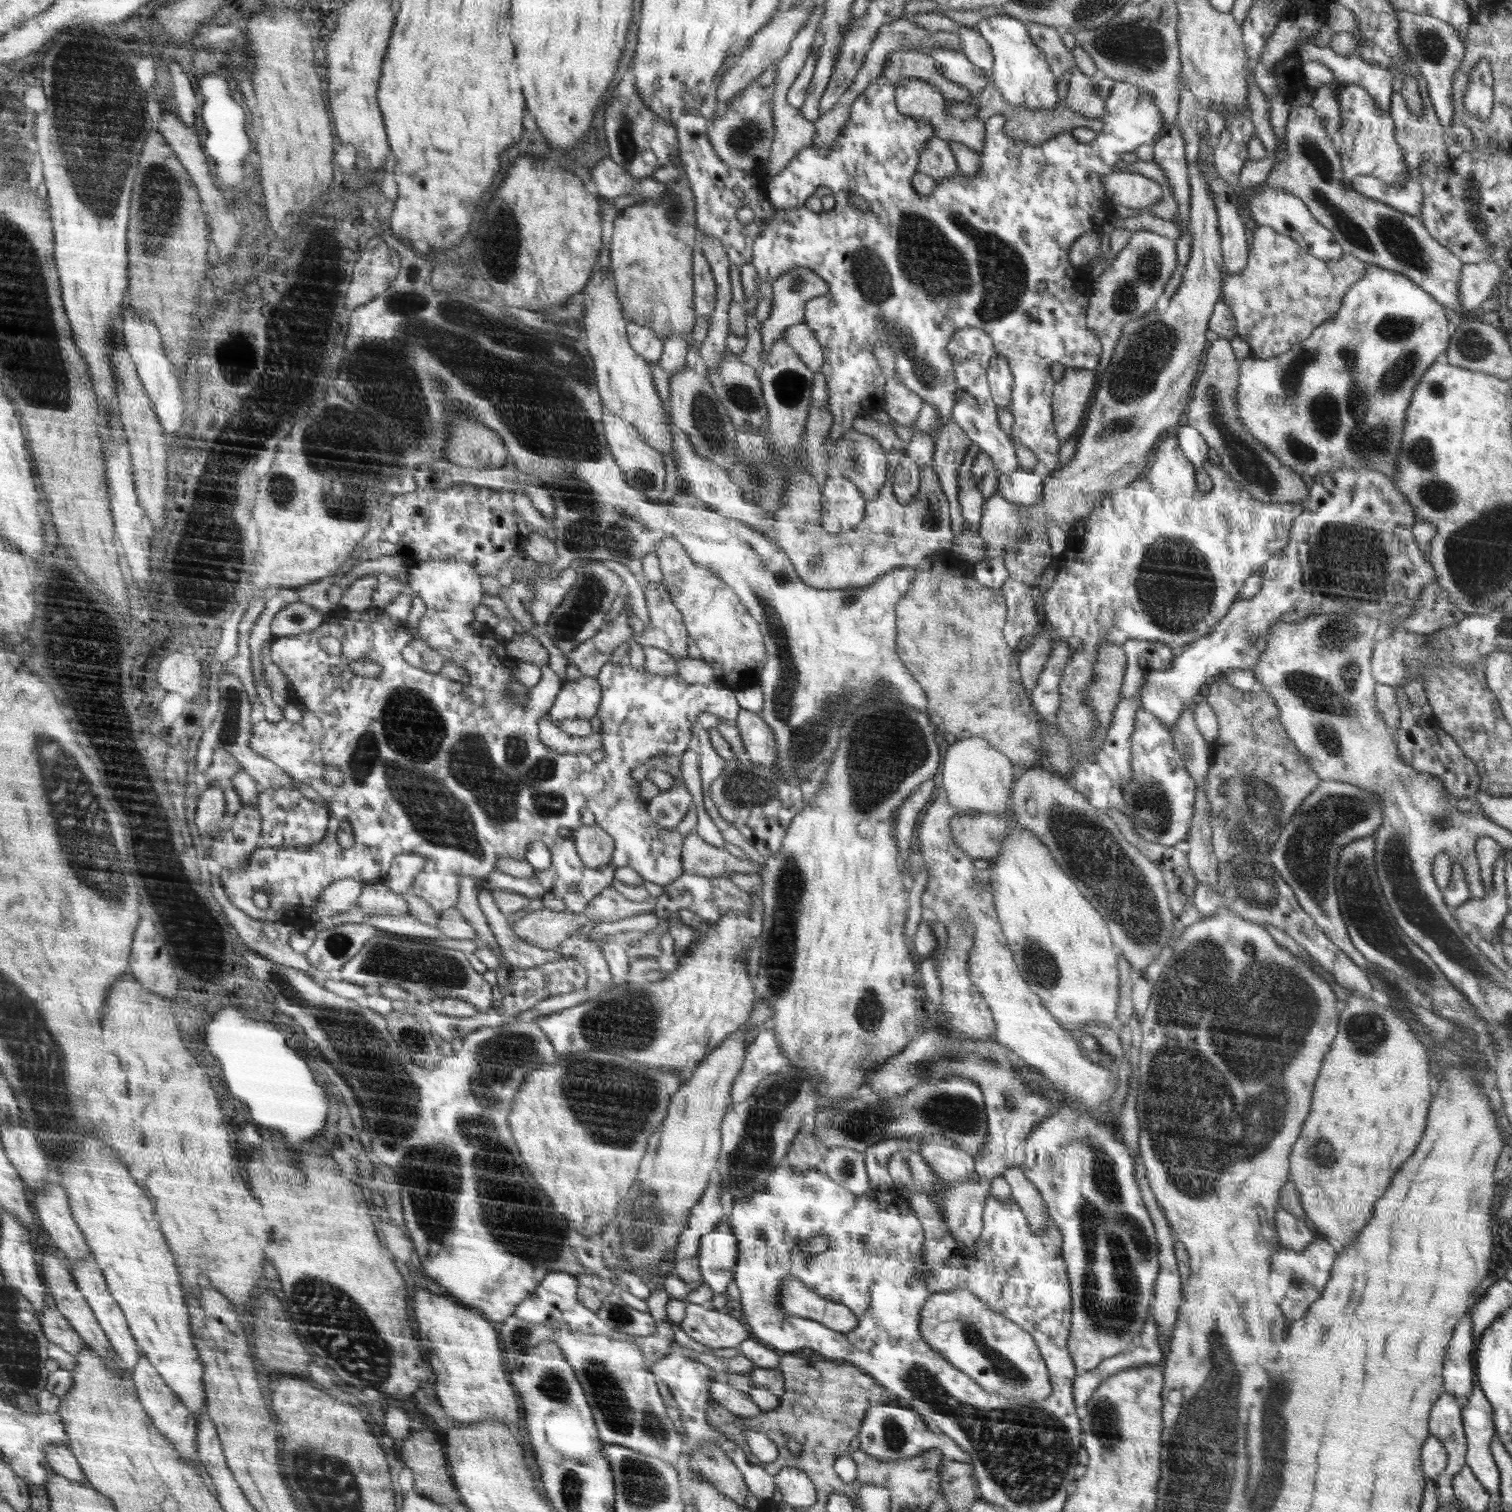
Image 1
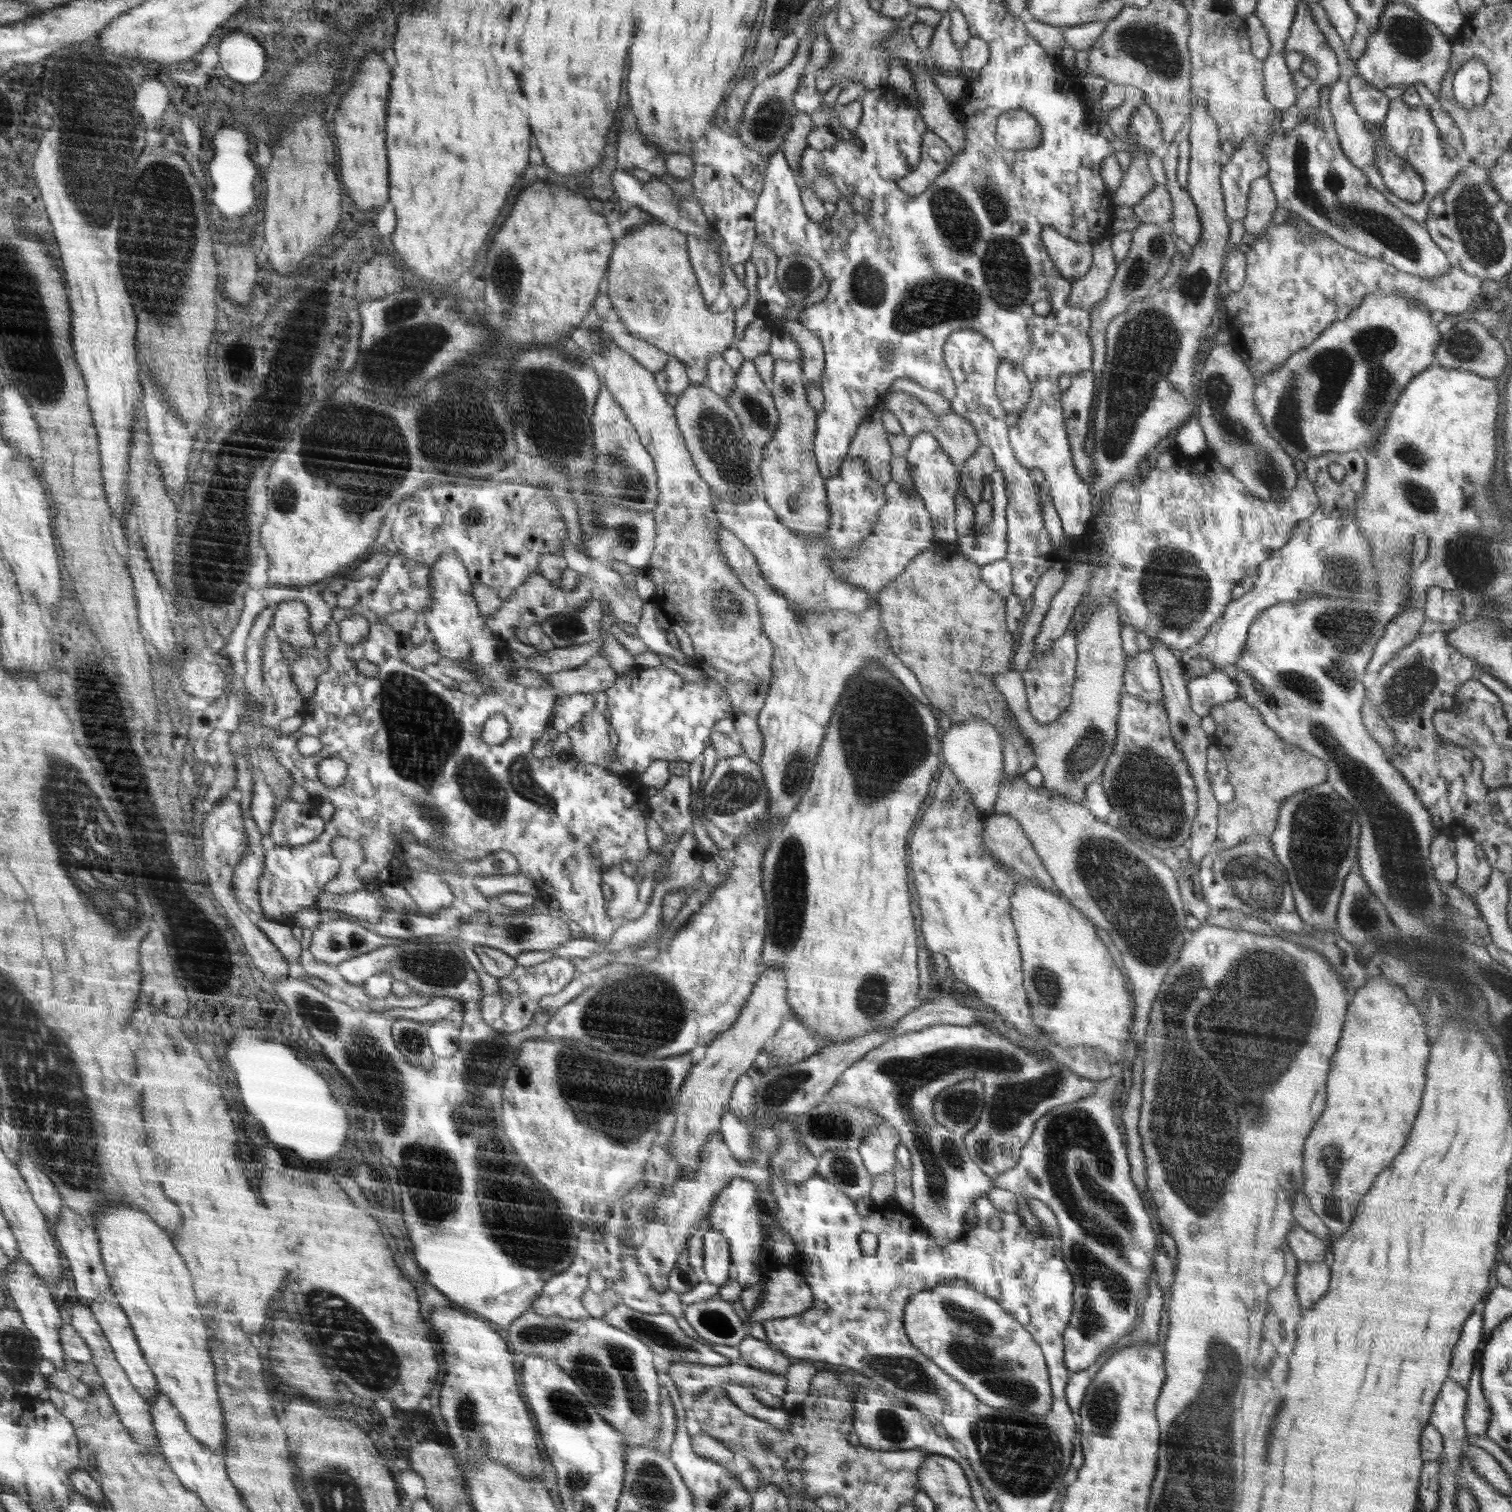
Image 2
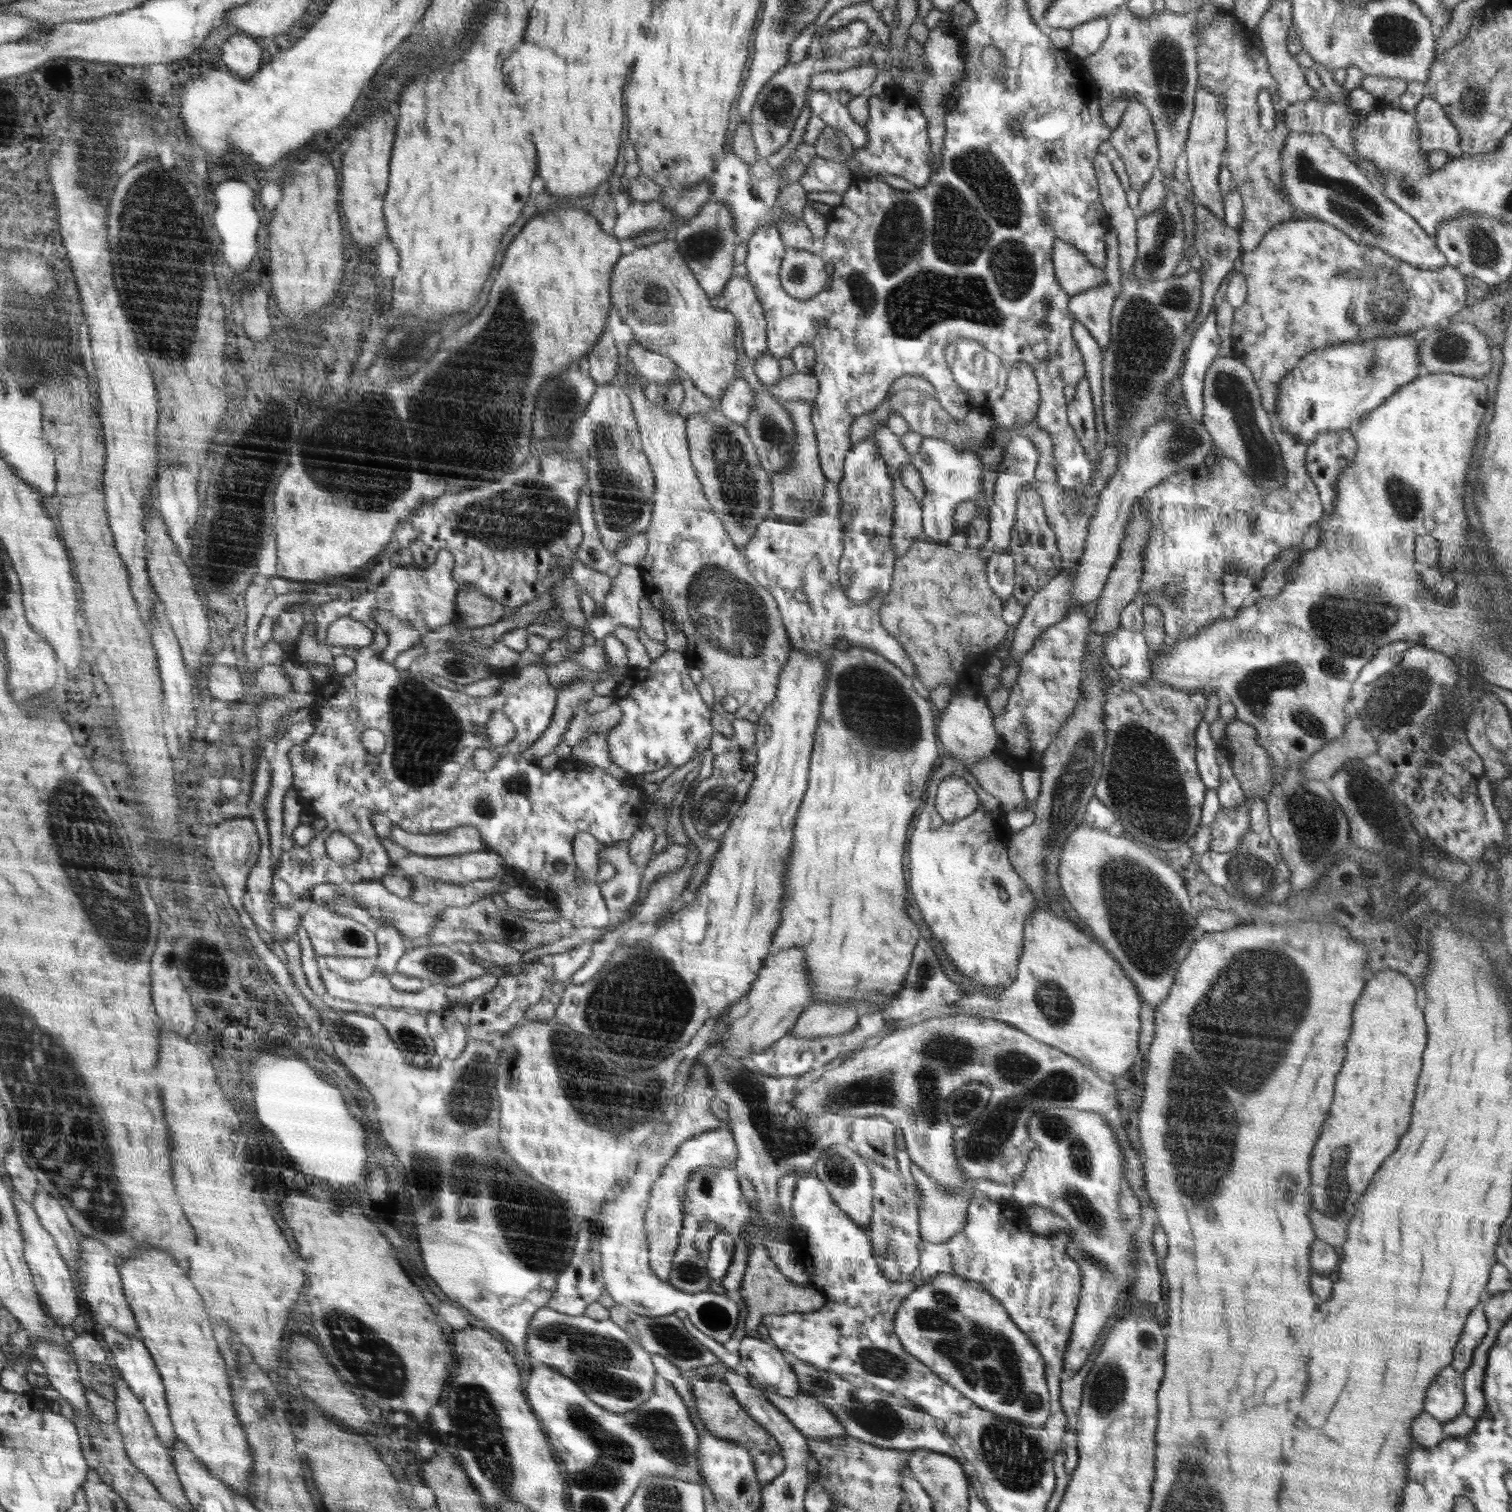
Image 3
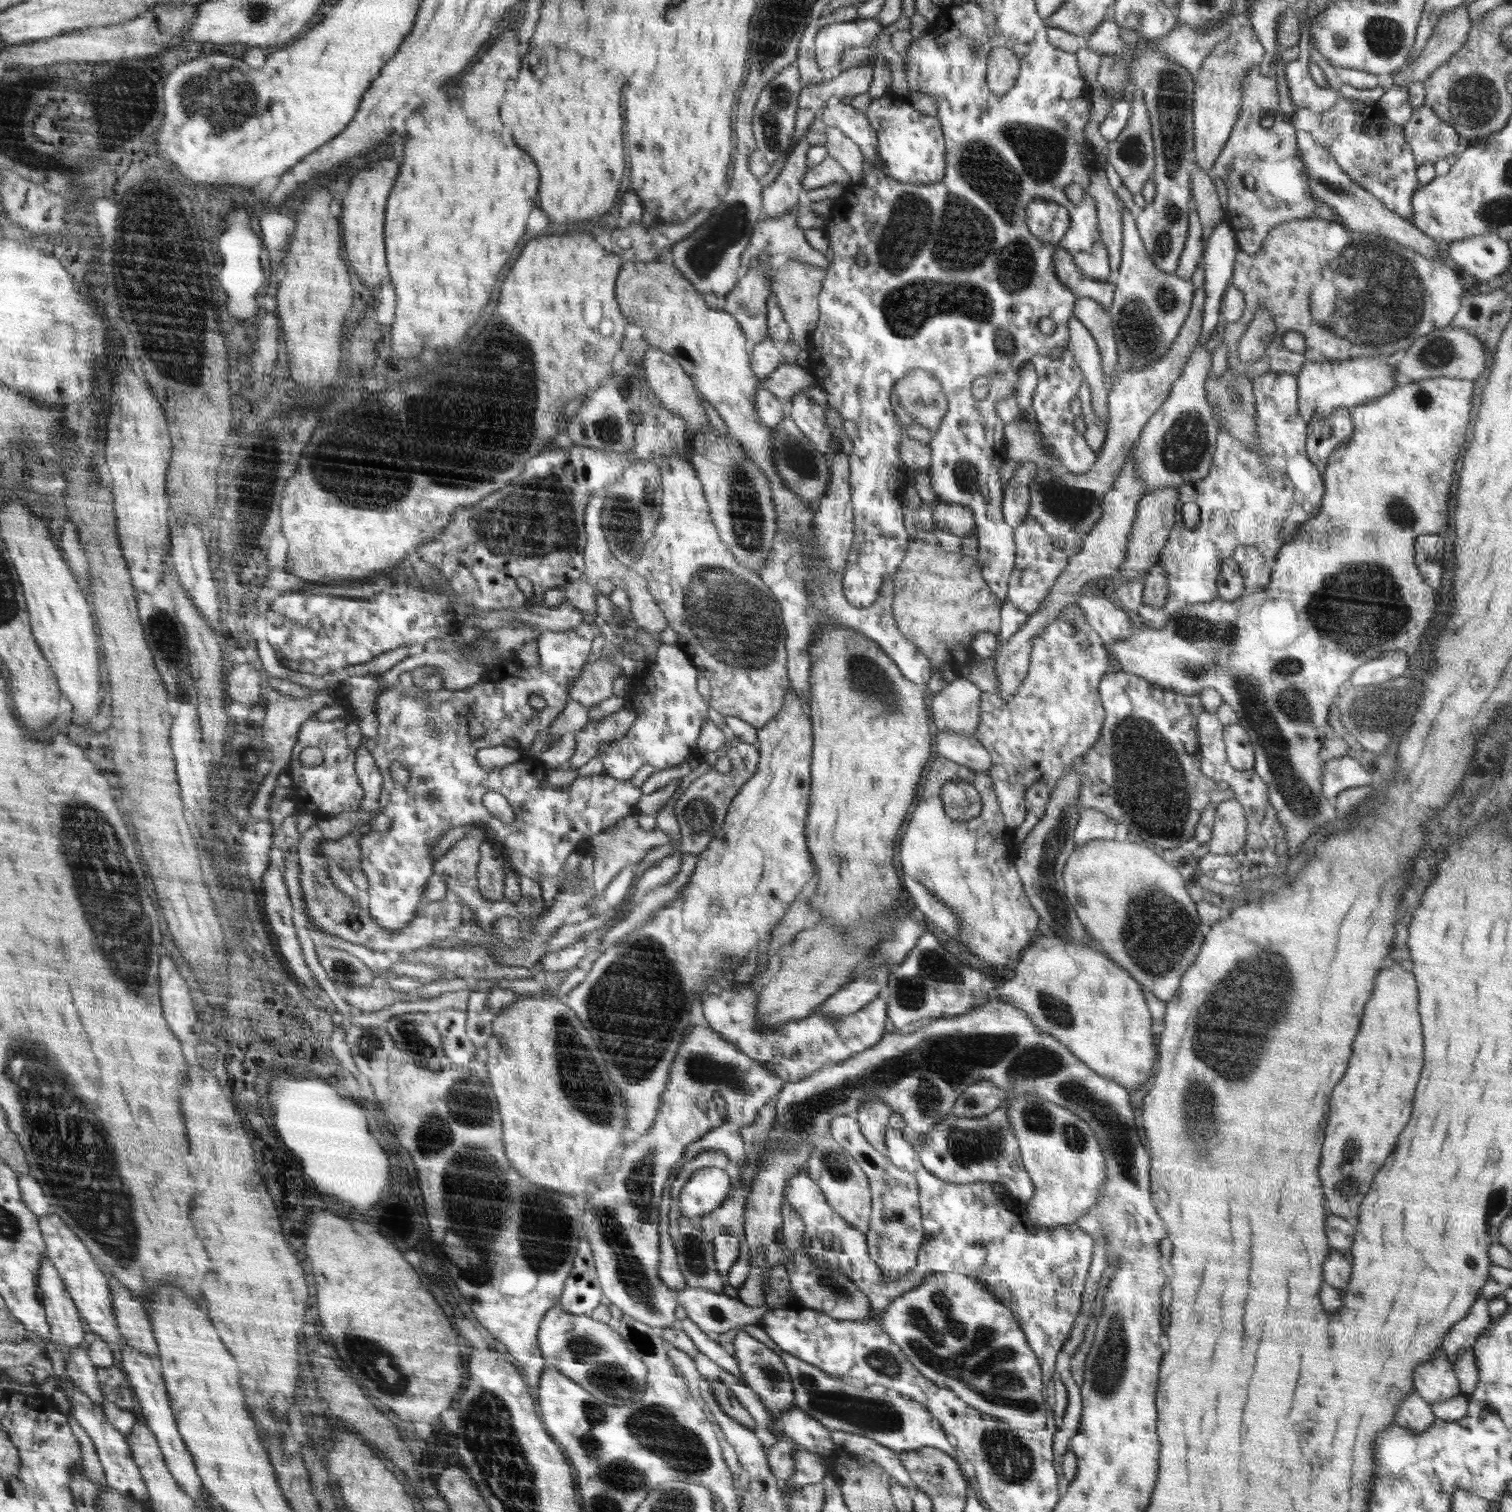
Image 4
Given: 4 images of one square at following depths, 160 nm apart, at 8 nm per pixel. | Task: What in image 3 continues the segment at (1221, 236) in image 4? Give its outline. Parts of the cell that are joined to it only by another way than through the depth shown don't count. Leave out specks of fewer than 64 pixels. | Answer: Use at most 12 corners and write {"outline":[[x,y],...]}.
{"outline":[[1216,305],[1187,346],[1179,392],[1203,420],[1206,371],[1218,357]]}

